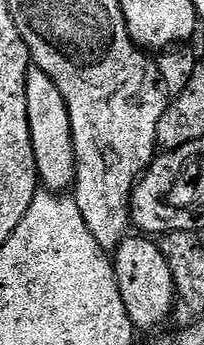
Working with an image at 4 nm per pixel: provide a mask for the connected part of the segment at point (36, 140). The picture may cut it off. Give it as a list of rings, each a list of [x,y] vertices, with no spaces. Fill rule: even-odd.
[[[32,66],[26,75],[26,101],[32,150],[36,158],[41,187],[48,192],[69,193],[74,187],[76,178],[76,150],[64,94],[56,90],[56,82],[52,82],[52,78],[44,74],[44,70]]]

